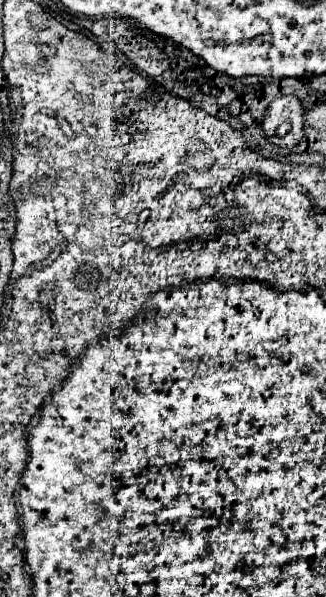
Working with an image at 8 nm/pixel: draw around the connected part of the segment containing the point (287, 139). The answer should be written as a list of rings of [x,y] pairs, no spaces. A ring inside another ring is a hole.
[[[281,96],[269,106],[267,118],[263,122],[263,132],[277,146],[299,144],[303,138],[303,116],[305,116],[305,110],[295,96]],[[283,122],[289,122],[291,130],[285,136],[277,138],[275,132],[277,132],[279,124],[283,124]]]

